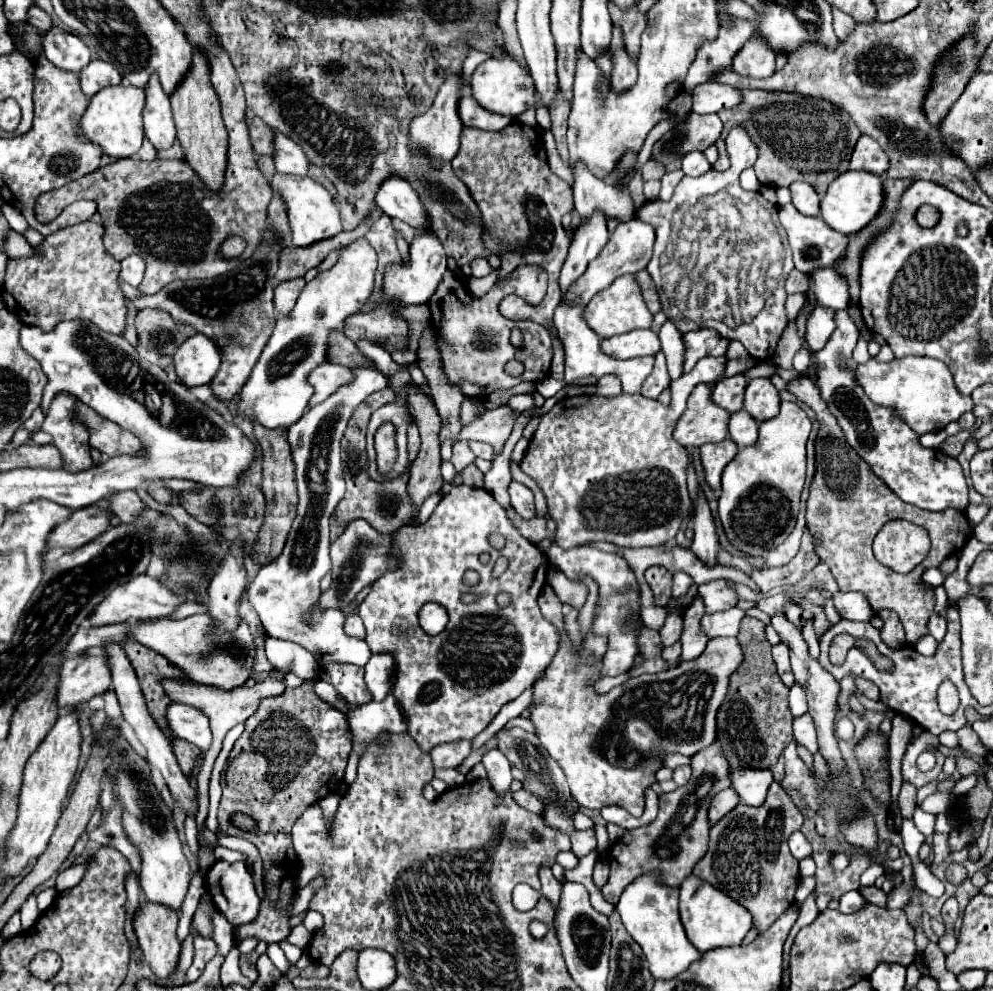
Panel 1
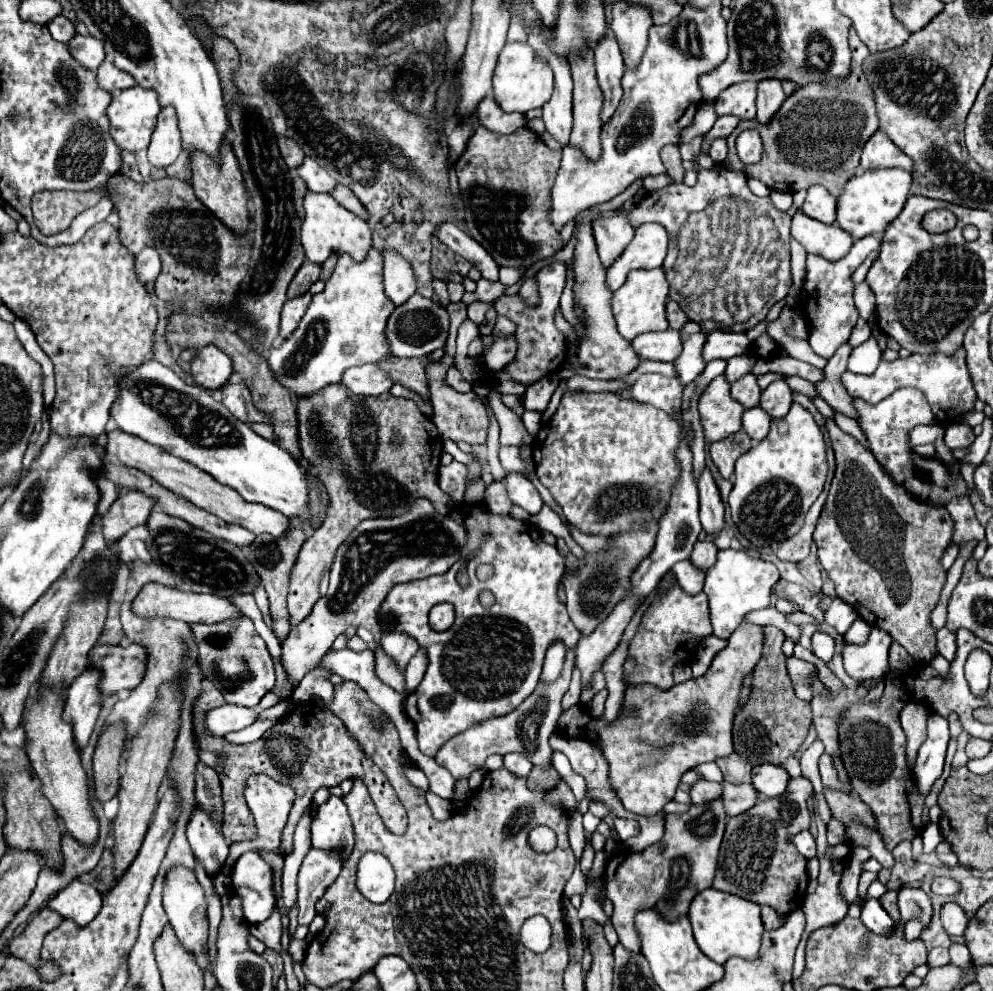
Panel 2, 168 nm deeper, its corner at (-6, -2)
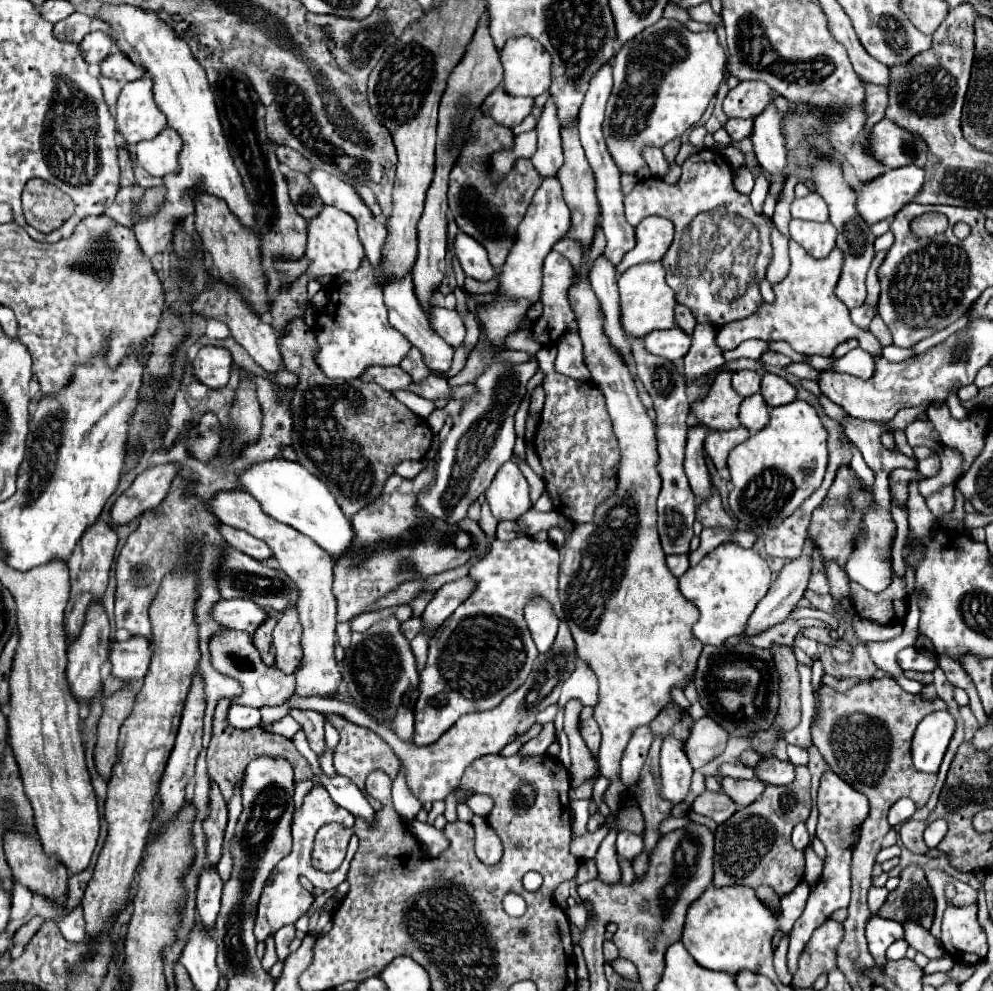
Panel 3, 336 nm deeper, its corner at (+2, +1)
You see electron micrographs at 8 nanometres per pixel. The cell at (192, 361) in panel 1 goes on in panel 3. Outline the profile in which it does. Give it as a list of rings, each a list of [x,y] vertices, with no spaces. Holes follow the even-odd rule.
[[[202,347],[192,361],[194,377],[204,383],[206,387],[224,387],[228,383],[232,369],[232,355],[224,347]]]

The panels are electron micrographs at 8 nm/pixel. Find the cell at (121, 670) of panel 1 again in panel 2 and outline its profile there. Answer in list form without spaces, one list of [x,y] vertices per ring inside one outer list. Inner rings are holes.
[[[200,806],[194,808],[186,834],[194,856],[202,864],[204,872],[210,878],[216,876],[228,858],[228,844],[224,842],[222,832],[212,824],[210,816]]]

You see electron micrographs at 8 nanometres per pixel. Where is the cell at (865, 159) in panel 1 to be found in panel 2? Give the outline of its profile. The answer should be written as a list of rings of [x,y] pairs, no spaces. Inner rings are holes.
[[[876,132],[864,146],[862,150],[862,162],[860,166],[864,170],[876,170],[876,168],[902,168],[902,170],[912,170],[912,158],[900,152],[892,140],[884,132]]]

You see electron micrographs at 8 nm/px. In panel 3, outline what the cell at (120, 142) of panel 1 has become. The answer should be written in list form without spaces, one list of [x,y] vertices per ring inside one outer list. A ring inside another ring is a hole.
[[[144,75],[138,81],[126,83],[116,101],[116,129],[126,145],[136,145],[156,137],[166,127],[166,117],[156,109],[152,97],[152,79]]]

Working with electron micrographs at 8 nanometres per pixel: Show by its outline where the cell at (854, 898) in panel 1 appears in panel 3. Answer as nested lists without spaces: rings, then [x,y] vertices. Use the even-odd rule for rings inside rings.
[[[870,915],[868,923],[866,923],[866,939],[868,939],[870,953],[872,953],[874,961],[878,963],[878,967],[884,965],[888,945],[900,937],[904,937],[904,929],[900,923],[882,919],[878,915]]]

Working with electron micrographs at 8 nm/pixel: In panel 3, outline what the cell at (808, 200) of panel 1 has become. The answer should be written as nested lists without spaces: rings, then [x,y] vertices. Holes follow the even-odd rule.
[[[810,193],[806,197],[796,197],[792,203],[792,217],[808,219],[808,221],[828,221],[828,205],[818,193]]]

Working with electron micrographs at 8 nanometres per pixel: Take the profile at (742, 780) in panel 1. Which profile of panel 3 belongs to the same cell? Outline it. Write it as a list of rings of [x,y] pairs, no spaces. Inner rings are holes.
[[[762,757],[762,761],[754,767],[754,773],[762,783],[782,787],[794,779],[794,765],[776,757]]]

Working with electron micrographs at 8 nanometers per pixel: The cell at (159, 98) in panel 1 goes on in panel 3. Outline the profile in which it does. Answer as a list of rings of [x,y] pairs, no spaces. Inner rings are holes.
[[[162,129],[154,139],[140,141],[136,145],[138,163],[154,177],[164,177],[166,173],[172,173],[178,169],[178,153],[180,153],[182,139],[172,129]]]

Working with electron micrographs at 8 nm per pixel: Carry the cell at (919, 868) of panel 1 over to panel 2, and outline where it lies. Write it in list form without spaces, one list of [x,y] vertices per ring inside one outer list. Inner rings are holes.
[[[948,902],[948,904],[942,906],[942,924],[944,924],[944,930],[946,930],[950,936],[958,938],[958,936],[964,934],[966,924],[968,924],[968,918],[966,918],[964,910],[962,910],[958,904]]]

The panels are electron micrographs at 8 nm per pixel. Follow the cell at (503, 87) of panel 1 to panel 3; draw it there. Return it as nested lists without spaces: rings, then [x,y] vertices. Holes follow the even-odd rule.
[[[532,37],[508,39],[500,51],[504,91],[510,97],[538,97],[550,89],[548,51]]]

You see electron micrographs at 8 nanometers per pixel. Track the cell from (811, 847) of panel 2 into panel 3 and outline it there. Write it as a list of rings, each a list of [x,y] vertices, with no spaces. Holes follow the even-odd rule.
[[[798,823],[798,825],[794,827],[794,831],[792,831],[792,845],[794,845],[796,849],[804,849],[804,847],[808,845],[808,841],[810,841],[810,835],[808,835],[808,831],[806,831],[806,825],[804,825],[804,823]]]

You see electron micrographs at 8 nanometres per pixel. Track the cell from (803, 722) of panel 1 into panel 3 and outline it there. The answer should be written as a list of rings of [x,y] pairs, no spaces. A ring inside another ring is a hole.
[[[824,771],[822,779],[820,779],[820,787],[818,787],[818,811],[820,811],[820,819],[818,819],[816,835],[826,847],[826,859],[824,859],[822,877],[814,885],[814,889],[810,889],[810,897],[808,897],[806,909],[800,915],[800,919],[796,921],[794,929],[790,931],[788,971],[792,975],[798,969],[800,953],[802,953],[804,945],[808,943],[812,931],[818,925],[822,925],[824,921],[828,921],[834,911],[838,911],[842,907],[848,907],[848,903],[850,903],[850,857],[852,857],[852,849],[854,849],[852,829],[862,825],[862,821],[866,819],[866,815],[868,815],[868,799],[862,793],[858,793],[856,789],[852,789],[848,783],[844,783],[836,773]]]

